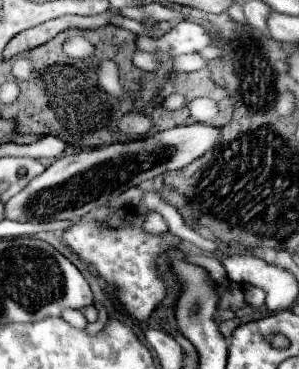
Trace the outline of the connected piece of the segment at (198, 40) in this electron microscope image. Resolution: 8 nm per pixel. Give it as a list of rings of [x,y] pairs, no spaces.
[[[181,21],[173,25],[161,39],[153,41],[145,35],[137,35],[137,49],[141,51],[157,51],[163,49],[173,57],[183,53],[197,53],[211,43],[211,35],[193,21]]]

